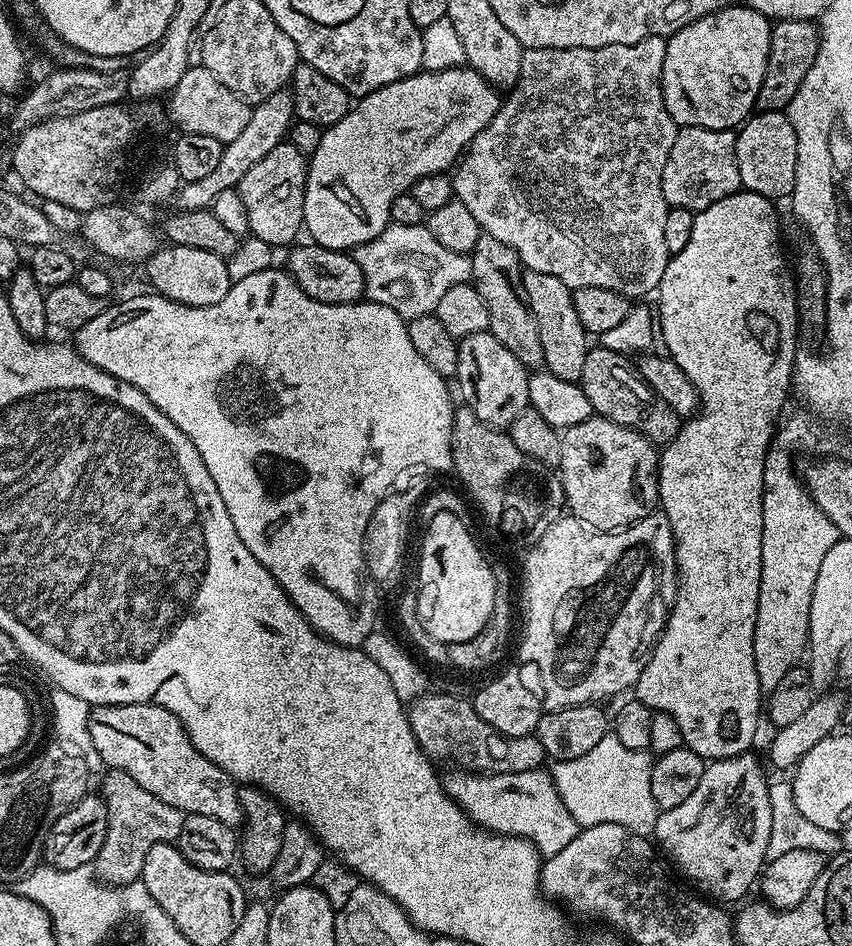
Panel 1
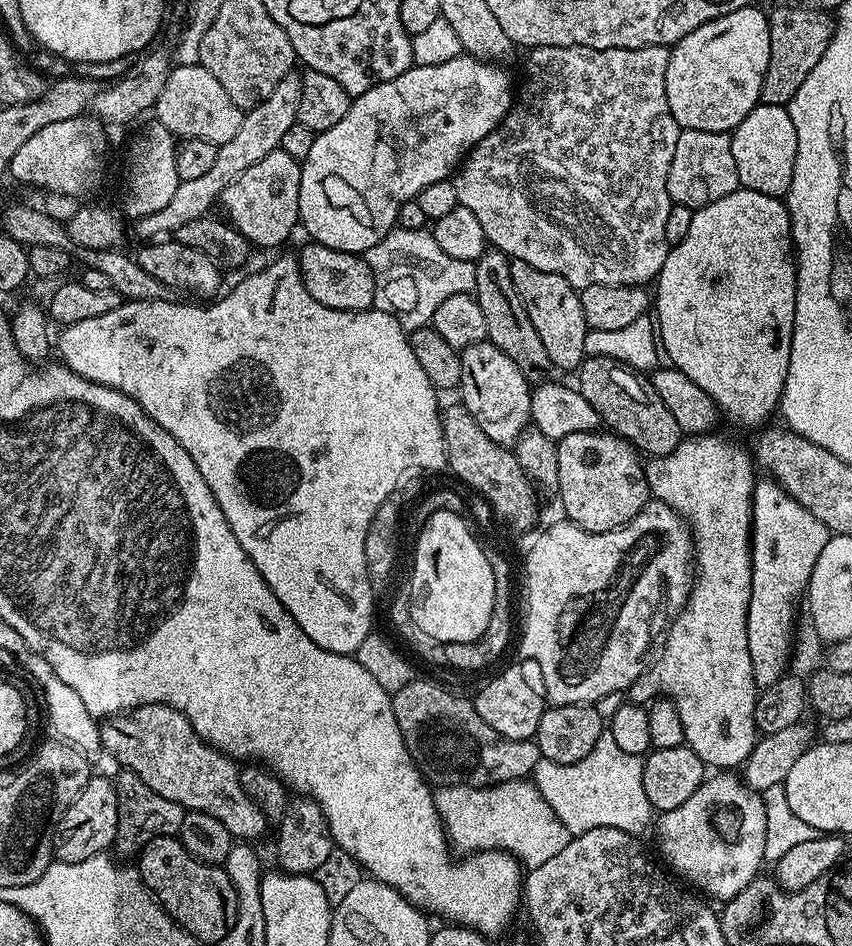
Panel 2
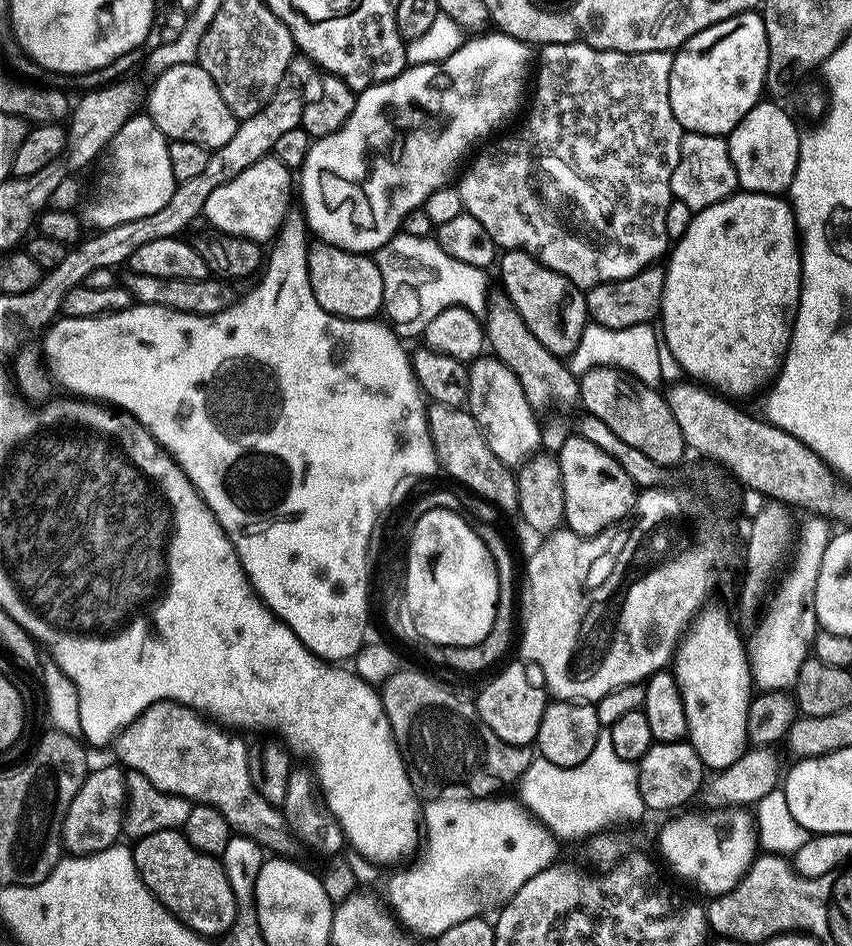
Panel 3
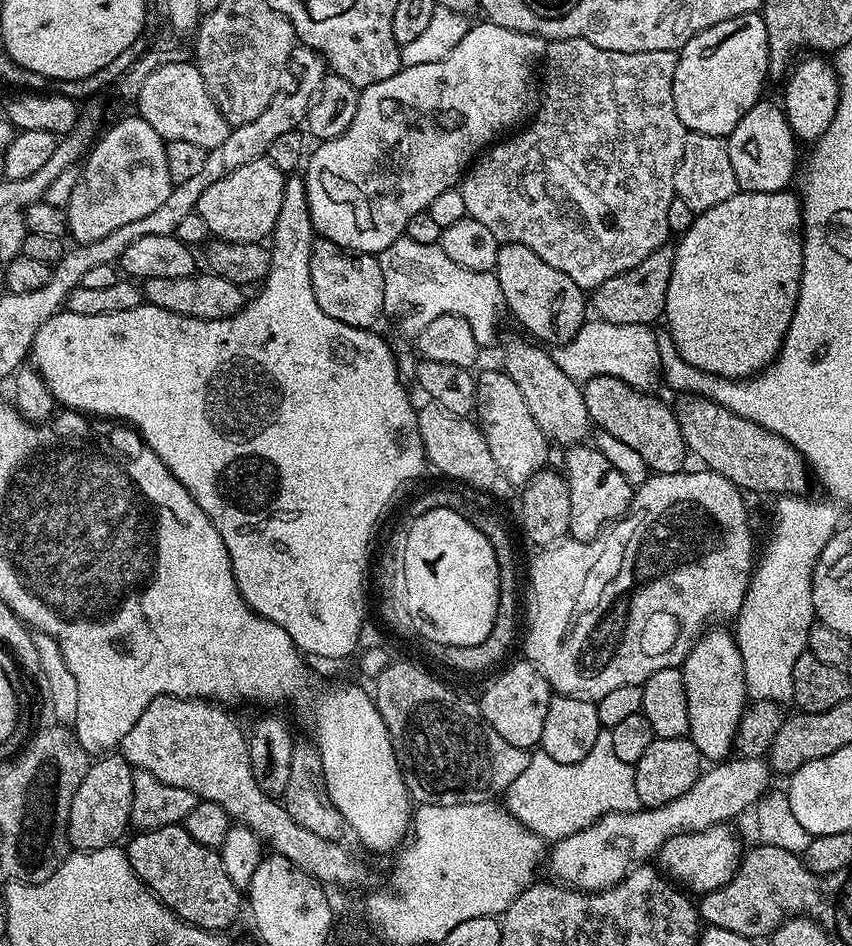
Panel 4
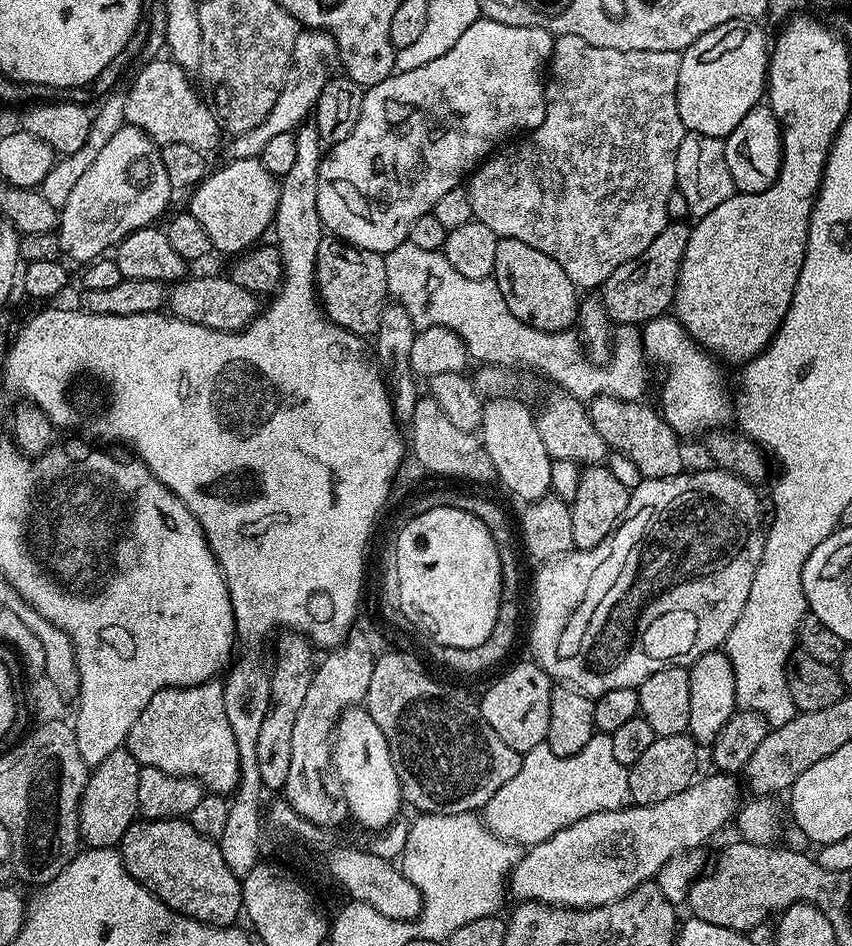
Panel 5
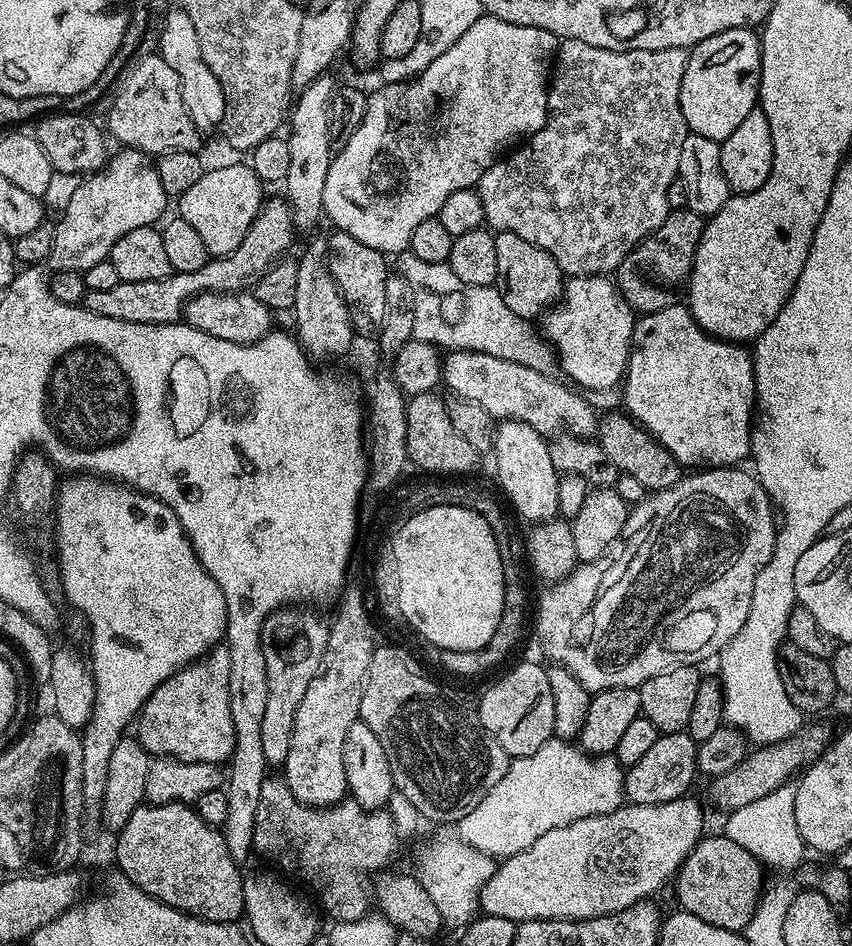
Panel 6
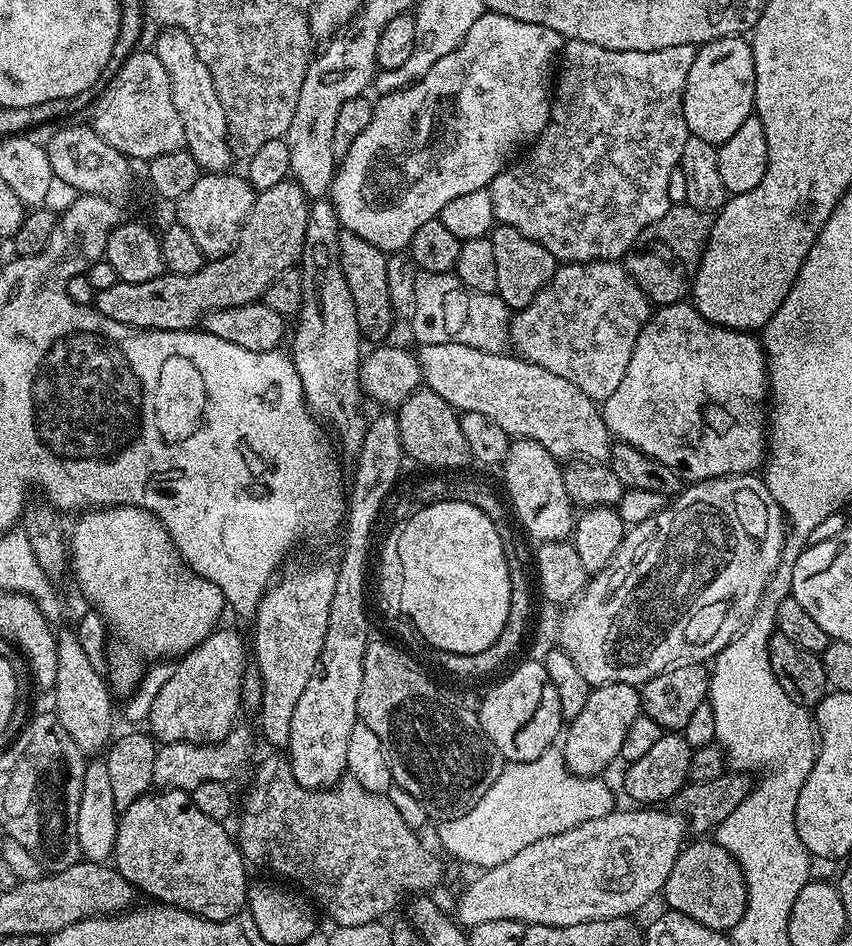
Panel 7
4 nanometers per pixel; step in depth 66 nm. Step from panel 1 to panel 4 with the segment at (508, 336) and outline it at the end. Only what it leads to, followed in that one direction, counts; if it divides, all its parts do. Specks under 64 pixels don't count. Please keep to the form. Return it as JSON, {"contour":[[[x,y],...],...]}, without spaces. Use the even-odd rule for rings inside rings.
{"contour":[[[523,339],[505,342],[502,370],[507,376],[514,378],[514,386],[518,386],[522,398],[526,398],[530,418],[538,422],[542,434],[551,443],[553,440],[556,444],[564,444],[563,446],[575,446],[587,441],[590,421],[581,385],[570,379],[545,347],[531,339]]]}

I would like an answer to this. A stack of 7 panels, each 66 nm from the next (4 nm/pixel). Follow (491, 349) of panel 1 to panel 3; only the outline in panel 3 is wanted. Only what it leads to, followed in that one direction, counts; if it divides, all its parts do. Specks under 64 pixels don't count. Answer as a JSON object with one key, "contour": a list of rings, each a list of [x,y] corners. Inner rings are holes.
{"contour":[[[481,354],[468,364],[468,398],[466,411],[476,420],[476,425],[486,438],[490,450],[509,466],[519,466],[541,447],[541,421],[536,421],[537,409],[526,402],[522,382],[501,360],[491,354]]]}

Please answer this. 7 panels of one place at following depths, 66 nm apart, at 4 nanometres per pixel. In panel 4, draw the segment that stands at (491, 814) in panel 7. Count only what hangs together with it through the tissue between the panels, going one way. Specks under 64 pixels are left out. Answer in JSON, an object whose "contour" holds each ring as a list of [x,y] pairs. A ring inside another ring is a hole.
{"contour":[[[601,730],[598,734],[598,742],[594,742],[594,750],[582,758],[582,762],[563,764],[554,762],[545,752],[536,750],[531,753],[526,770],[518,774],[518,778],[508,788],[506,793],[506,807],[512,813],[512,817],[519,824],[525,824],[531,832],[543,837],[546,842],[564,840],[570,834],[590,826],[596,820],[601,820],[607,812],[634,812],[641,807],[638,798],[638,790],[634,790],[633,765],[621,762],[614,755],[614,745],[610,739],[610,731]]]}

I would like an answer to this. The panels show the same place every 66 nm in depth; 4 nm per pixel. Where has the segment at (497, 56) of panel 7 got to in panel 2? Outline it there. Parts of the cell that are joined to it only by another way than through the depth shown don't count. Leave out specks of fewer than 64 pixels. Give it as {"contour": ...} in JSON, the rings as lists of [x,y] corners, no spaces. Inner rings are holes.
{"contour":[[[461,54],[450,58],[450,62],[416,64],[405,70],[398,78],[382,82],[378,86],[366,90],[366,94],[355,97],[352,105],[346,110],[346,115],[335,126],[330,126],[330,130],[325,132],[316,133],[314,147],[310,149],[310,154],[306,154],[306,158],[300,165],[300,193],[298,194],[300,224],[312,235],[309,237],[322,246],[330,246],[334,250],[357,254],[367,253],[369,248],[373,248],[378,241],[386,238],[386,234],[397,227],[398,210],[402,210],[402,206],[406,202],[417,199],[420,192],[426,190],[426,186],[449,179],[453,175],[454,169],[461,163],[462,158],[472,151],[472,147],[478,142],[482,142],[482,138],[486,138],[486,134],[490,134],[504,121],[505,114],[514,103],[514,84],[512,88],[507,74],[500,67],[499,63],[477,60],[474,56]]]}

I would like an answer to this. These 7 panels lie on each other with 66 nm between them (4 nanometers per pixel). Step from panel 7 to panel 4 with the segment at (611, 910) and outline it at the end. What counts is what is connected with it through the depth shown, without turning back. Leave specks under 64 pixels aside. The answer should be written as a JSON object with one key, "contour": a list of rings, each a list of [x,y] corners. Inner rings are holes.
{"contour":[[[755,756],[754,758],[729,758],[723,762],[716,762],[709,770],[701,771],[699,778],[690,786],[682,798],[674,798],[674,802],[666,802],[666,806],[657,808],[644,808],[634,812],[607,812],[601,820],[596,820],[590,826],[570,834],[564,840],[557,840],[551,845],[546,856],[546,865],[553,872],[555,879],[565,886],[578,888],[582,892],[601,892],[611,884],[616,884],[624,877],[626,866],[636,866],[641,862],[657,855],[664,847],[666,841],[678,832],[701,832],[715,824],[735,821],[735,816],[740,816],[748,807],[756,806],[765,793],[769,791],[768,776],[770,765],[767,759]]]}

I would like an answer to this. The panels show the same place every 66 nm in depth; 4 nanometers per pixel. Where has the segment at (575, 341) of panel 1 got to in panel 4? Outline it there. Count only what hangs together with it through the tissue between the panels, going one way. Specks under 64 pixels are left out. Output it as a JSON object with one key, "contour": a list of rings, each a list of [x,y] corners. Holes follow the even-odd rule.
{"contour":[[[501,243],[494,271],[507,311],[508,308],[512,311],[513,318],[529,332],[525,333],[533,341],[544,346],[559,346],[569,344],[576,337],[586,319],[586,313],[584,313],[584,308],[586,312],[586,292],[585,289],[576,285],[574,278],[566,278],[566,274],[562,274],[562,270],[554,270],[554,266],[550,266],[550,262],[542,262],[542,258],[538,258],[538,254],[534,254],[534,250],[530,250],[530,246],[521,244]]]}

